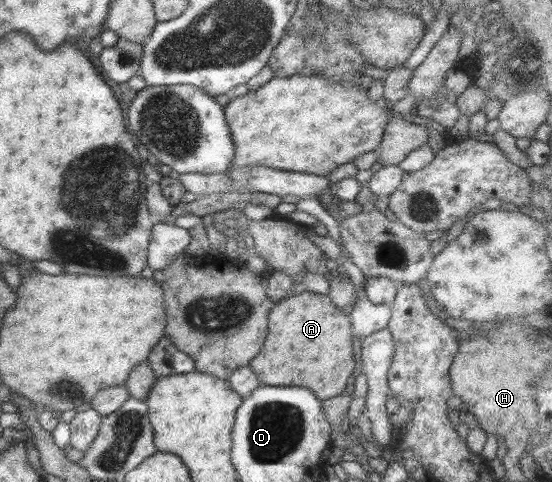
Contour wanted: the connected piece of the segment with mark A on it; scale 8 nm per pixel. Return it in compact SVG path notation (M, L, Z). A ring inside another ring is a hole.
M293 292L279 300L277 306L269 312L269 334L263 342L263 348L259 354L249 362L249 368L255 372L261 384L295 384L309 388L315 398L320 401L327 400L343 392L347 378L351 376L355 361L353 361L353 349L351 348L350 318L347 318L343 311L329 300L328 296L313 292ZM289 360L293 360L293 382L285 382L289 376Z

